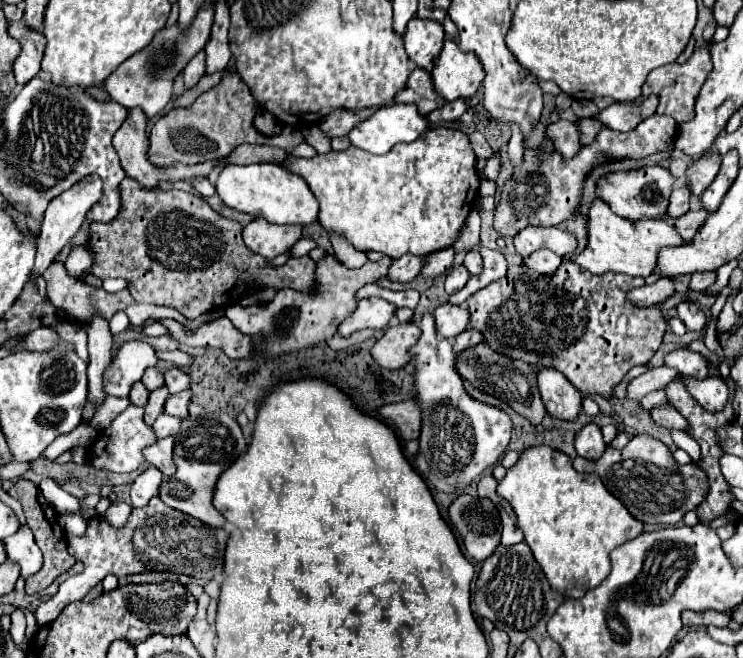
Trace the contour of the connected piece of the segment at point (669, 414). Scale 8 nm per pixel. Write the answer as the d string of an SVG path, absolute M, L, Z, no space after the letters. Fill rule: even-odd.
M671 405L657 407L650 412L652 423L660 428L688 431L688 423L684 417Z

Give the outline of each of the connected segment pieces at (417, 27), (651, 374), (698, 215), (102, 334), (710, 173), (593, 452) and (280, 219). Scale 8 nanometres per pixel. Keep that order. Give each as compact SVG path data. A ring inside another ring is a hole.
M414 17L408 21L404 33L404 47L408 57L422 69L430 71L442 51L444 29L438 21Z
M668 365L650 369L650 371L646 371L644 375L640 375L638 379L634 379L634 381L628 385L628 397L636 403L636 401L640 401L646 393L656 391L656 389L660 389L660 387L666 387L668 381L672 381L672 379L676 379L676 377L678 377L676 369L672 369L672 367L668 367Z
M700 207L698 211L688 211L684 217L676 219L674 227L680 231L684 241L690 241L698 233L698 229L704 225L704 221L706 221L706 209Z
M94 317L88 325L88 399L100 407L106 399L102 391L102 373L108 367L108 359L112 359L112 335L108 331L108 321L102 317Z
M712 153L710 157L700 157L688 171L686 171L686 181L692 189L692 195L700 195L716 177L718 169L720 169L720 161L722 157L718 153Z
M588 423L586 427L582 427L576 433L574 447L576 447L576 453L580 457L584 457L584 459L598 459L606 449L606 443L602 439L600 427L596 423Z
M258 163L258 165L226 165L216 181L216 193L220 199L242 213L252 217L264 217L272 223L308 225L318 219L318 203L308 183L280 165Z

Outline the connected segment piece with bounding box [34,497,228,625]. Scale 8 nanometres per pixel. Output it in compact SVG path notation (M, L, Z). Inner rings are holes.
M158 497L144 509L132 509L130 519L124 527L112 527L104 515L88 519L86 533L82 537L68 537L68 553L84 563L82 573L68 577L58 593L36 609L36 621L48 625L74 601L82 601L92 587L96 587L106 575L116 575L118 579L134 573L146 571L168 571L178 575L190 575L196 579L214 579L224 567L224 547L228 541L228 531L224 527L208 527L206 523L192 519L186 513L170 509Z

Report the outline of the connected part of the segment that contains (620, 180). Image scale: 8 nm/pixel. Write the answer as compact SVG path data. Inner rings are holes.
M646 167L630 173L612 173L598 181L598 195L610 205L610 209L630 221L638 219L664 219L670 203L672 185L676 177L664 167Z

